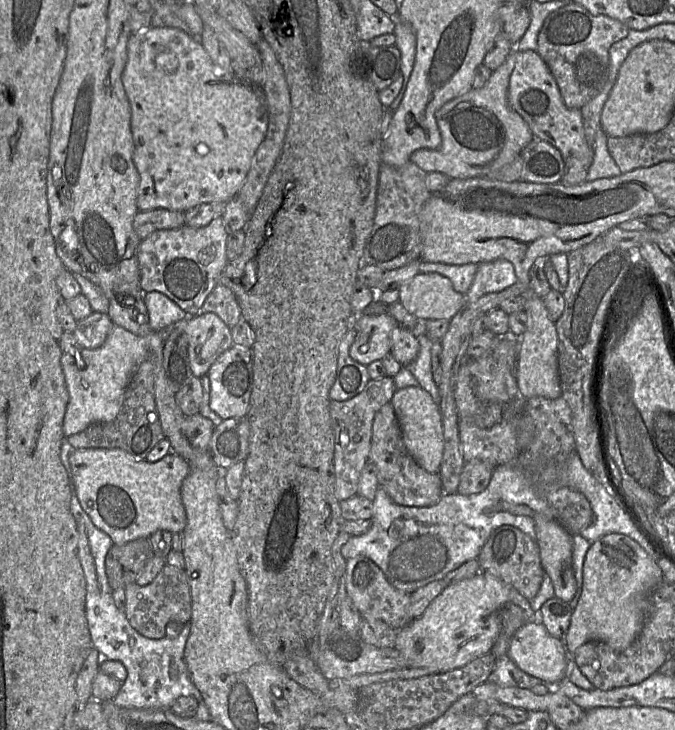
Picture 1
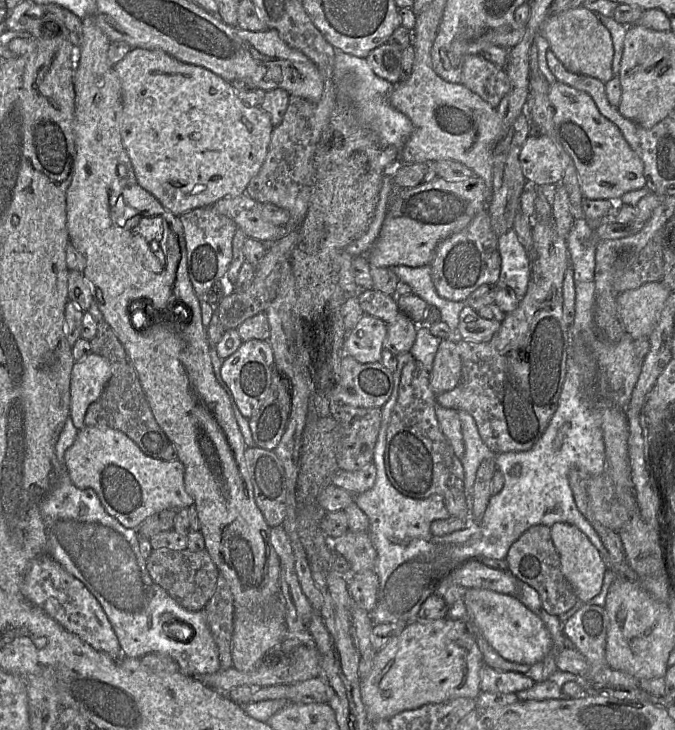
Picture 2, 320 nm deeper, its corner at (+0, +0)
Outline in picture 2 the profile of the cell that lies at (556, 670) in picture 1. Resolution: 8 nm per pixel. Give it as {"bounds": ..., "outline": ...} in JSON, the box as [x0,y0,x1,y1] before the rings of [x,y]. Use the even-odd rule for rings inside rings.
{"bounds":[464,588,552,666],"outline":[[[472,588],[467,590],[464,603],[468,621],[479,636],[504,659],[529,666],[543,660],[552,649],[552,640],[543,621],[516,597],[491,591]]]}

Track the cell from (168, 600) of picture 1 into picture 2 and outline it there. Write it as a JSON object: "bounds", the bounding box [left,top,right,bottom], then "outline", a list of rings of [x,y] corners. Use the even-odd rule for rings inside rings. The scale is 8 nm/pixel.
{"bounds":[146,549,219,611],"outline":[[[152,549],[146,559],[146,568],[153,582],[173,597],[183,608],[198,611],[204,608],[215,592],[219,571],[206,549],[191,551]]]}

